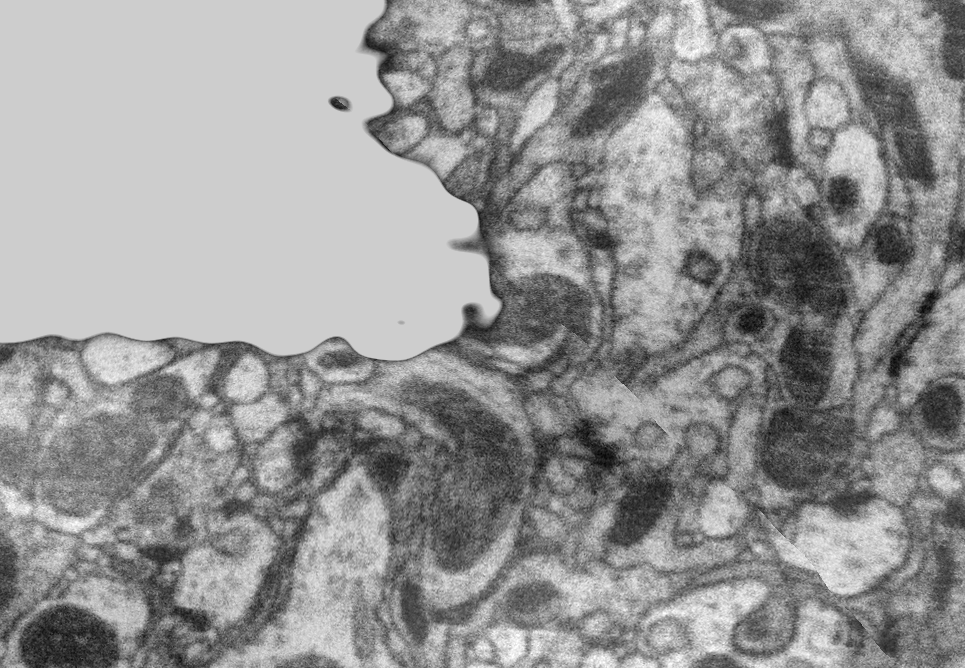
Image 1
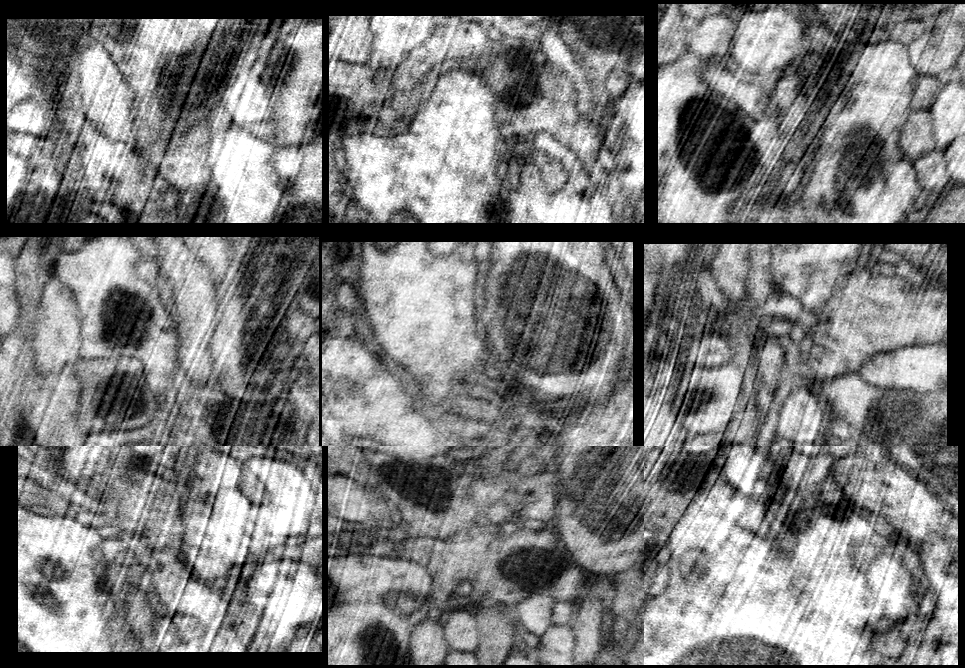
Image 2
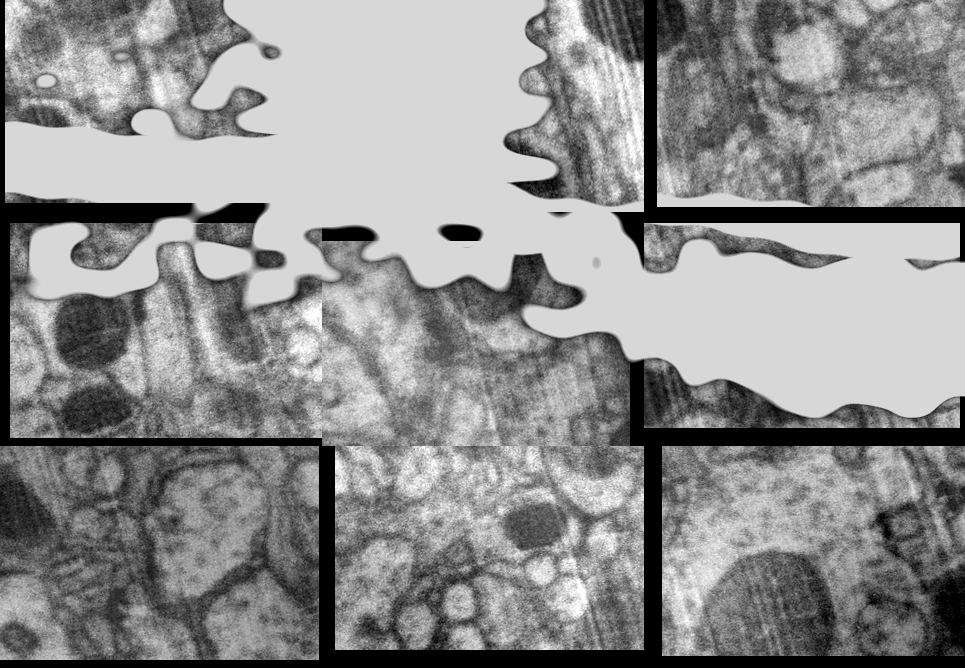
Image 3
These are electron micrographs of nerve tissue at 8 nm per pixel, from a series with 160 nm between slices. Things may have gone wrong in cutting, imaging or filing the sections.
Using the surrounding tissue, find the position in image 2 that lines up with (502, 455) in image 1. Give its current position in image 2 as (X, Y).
(590, 465)

